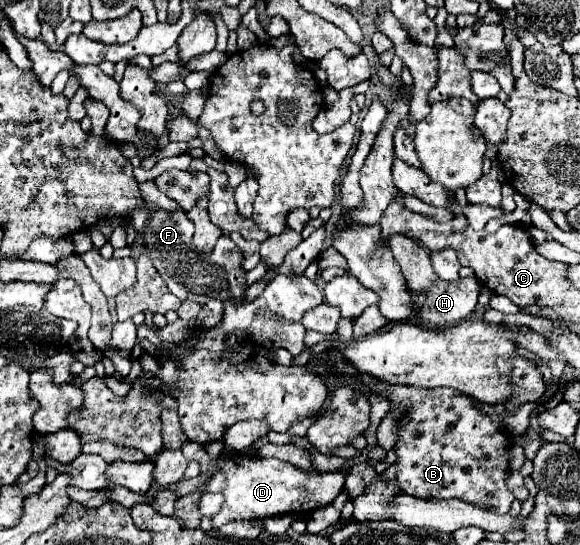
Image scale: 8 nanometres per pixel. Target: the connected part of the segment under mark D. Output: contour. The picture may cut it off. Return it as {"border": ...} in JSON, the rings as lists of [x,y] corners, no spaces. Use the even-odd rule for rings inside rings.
{"border":[[[185,442],[181,446],[181,452],[187,460],[197,460],[201,466],[201,472],[213,474],[215,470],[223,470],[227,476],[227,488],[223,492],[225,502],[217,516],[213,516],[213,528],[227,522],[237,520],[253,520],[263,516],[277,516],[277,514],[307,514],[317,508],[323,508],[331,504],[337,494],[343,490],[345,472],[331,472],[331,474],[307,474],[289,462],[277,460],[277,458],[245,458],[241,454],[233,454],[227,460],[211,460],[201,444]],[[215,464],[215,470],[213,470]]]}

